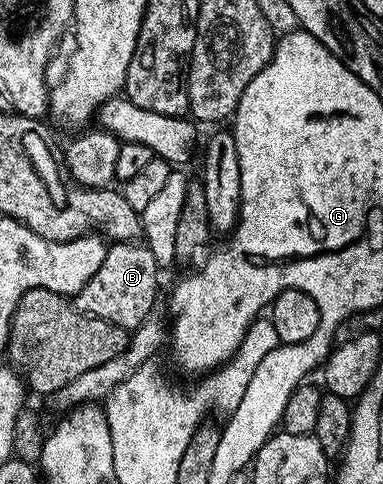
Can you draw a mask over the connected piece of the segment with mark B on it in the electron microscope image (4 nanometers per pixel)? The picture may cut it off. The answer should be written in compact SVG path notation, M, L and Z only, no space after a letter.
M114 242L107 247L100 270L88 278L84 290L72 298L76 311L84 312L116 326L133 330L149 318L153 299L160 291L160 269L152 250L142 242Z

